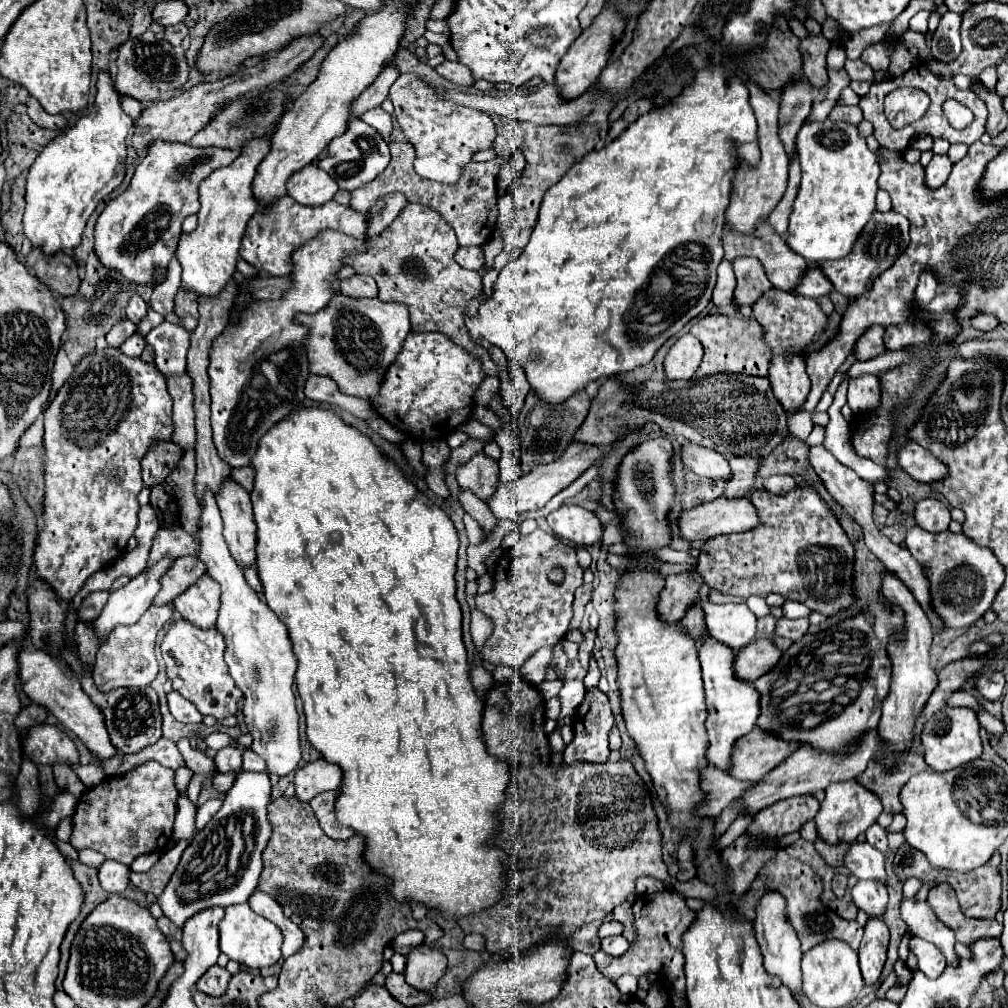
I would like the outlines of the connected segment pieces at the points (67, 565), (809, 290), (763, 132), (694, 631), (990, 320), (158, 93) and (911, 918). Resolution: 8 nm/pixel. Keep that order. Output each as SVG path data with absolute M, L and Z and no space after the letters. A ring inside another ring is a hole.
M104 348L104 350L94 350L76 364L72 376L64 382L56 398L50 402L50 406L44 412L44 478L46 478L46 494L44 494L44 526L38 532L38 538L34 542L34 556L32 556L32 572L38 574L38 578L46 578L50 586L54 586L54 592L58 594L60 600L70 602L84 586L84 582L114 564L122 552L126 552L126 542L134 534L136 524L138 524L138 512L140 512L140 502L138 494L142 490L142 476L140 476L140 462L150 450L150 446L156 446L158 442L172 442L172 398L166 390L166 376L156 368L154 362L146 362L142 358L130 358L122 354L120 348Z
M810 266L802 278L802 284L796 288L796 292L800 296L808 296L808 298L820 298L820 296L828 296L832 292L832 284L826 278L826 274L822 274L822 268Z
M748 82L748 90L750 104L758 120L758 142L762 160L756 170L740 170L734 178L732 200L726 208L726 226L736 234L752 234L758 228L758 224L770 214L770 210L774 210L774 206L782 200L788 182L788 156L782 146L782 140L778 138L778 102L772 96L766 96L766 92L752 82Z
M692 606L680 622L682 622L682 626L688 630L688 634L690 634L694 640L700 638L702 626L704 626L704 624L702 624L702 610L700 610L700 608Z
M978 314L978 316L972 318L972 326L978 328L978 330L982 330L982 332L994 330L998 324L1000 324L1000 322L998 322L994 316L990 316L990 314Z
M144 32L142 36L138 36L138 40L126 40L124 44L120 44L116 66L118 66L118 74L114 82L116 90L140 102L156 102L156 100L170 98L188 80L186 58L178 56L164 38L152 32Z
M914 898L902 900L902 918L914 936L922 936L924 940L936 944L948 960L948 966L958 966L958 954L954 950L954 932L944 926L926 902L918 904Z

